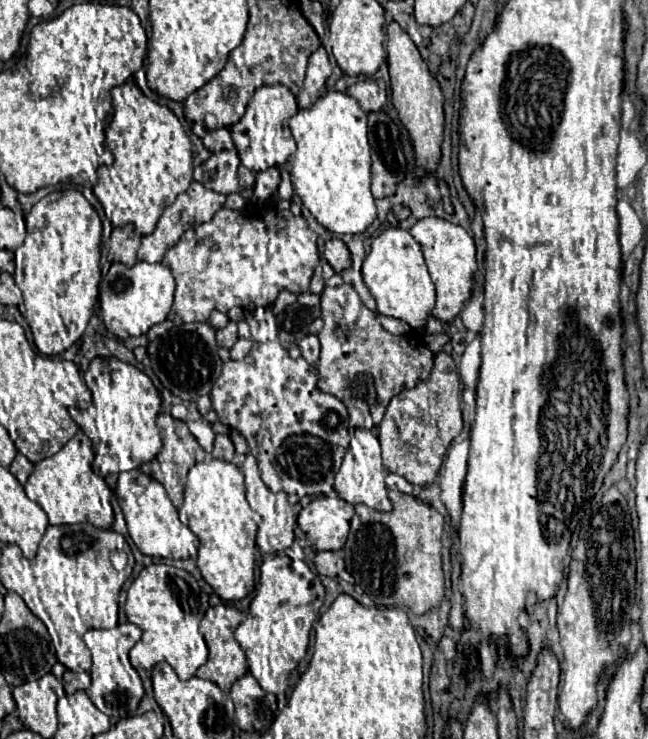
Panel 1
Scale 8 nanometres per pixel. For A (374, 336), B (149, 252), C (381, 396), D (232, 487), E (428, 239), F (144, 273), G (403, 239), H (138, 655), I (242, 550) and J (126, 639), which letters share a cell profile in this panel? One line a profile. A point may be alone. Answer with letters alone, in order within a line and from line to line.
A C
B
D I
E
F
G
H
J

